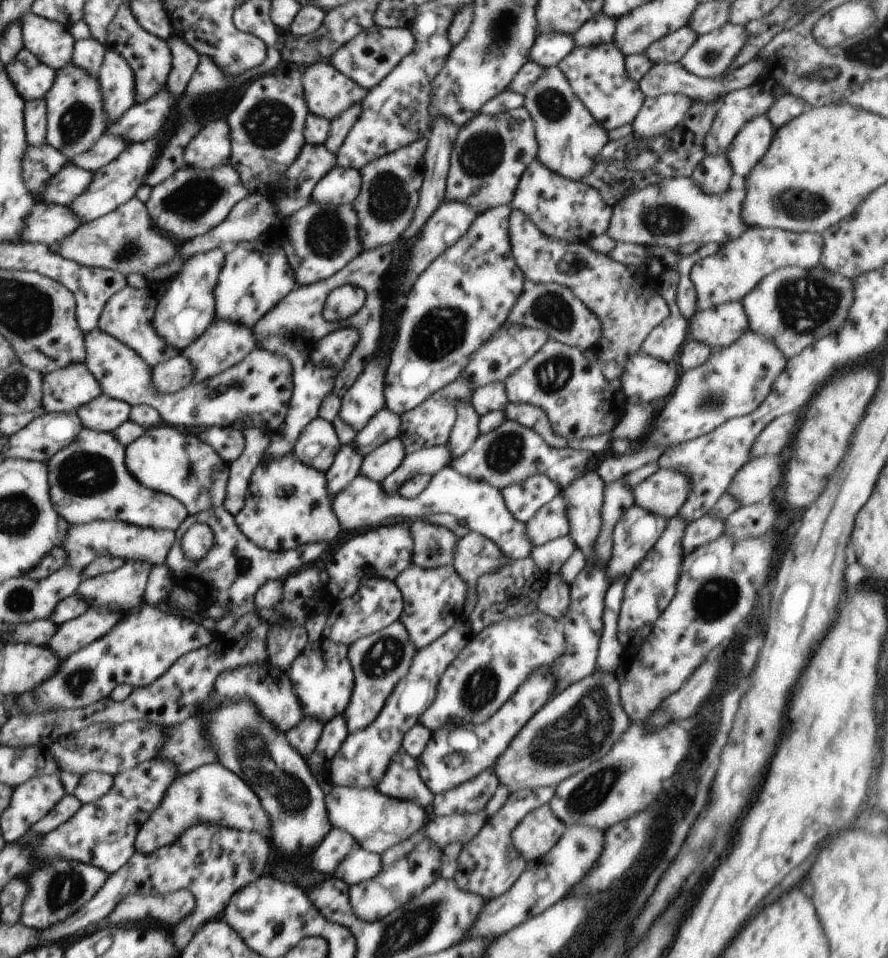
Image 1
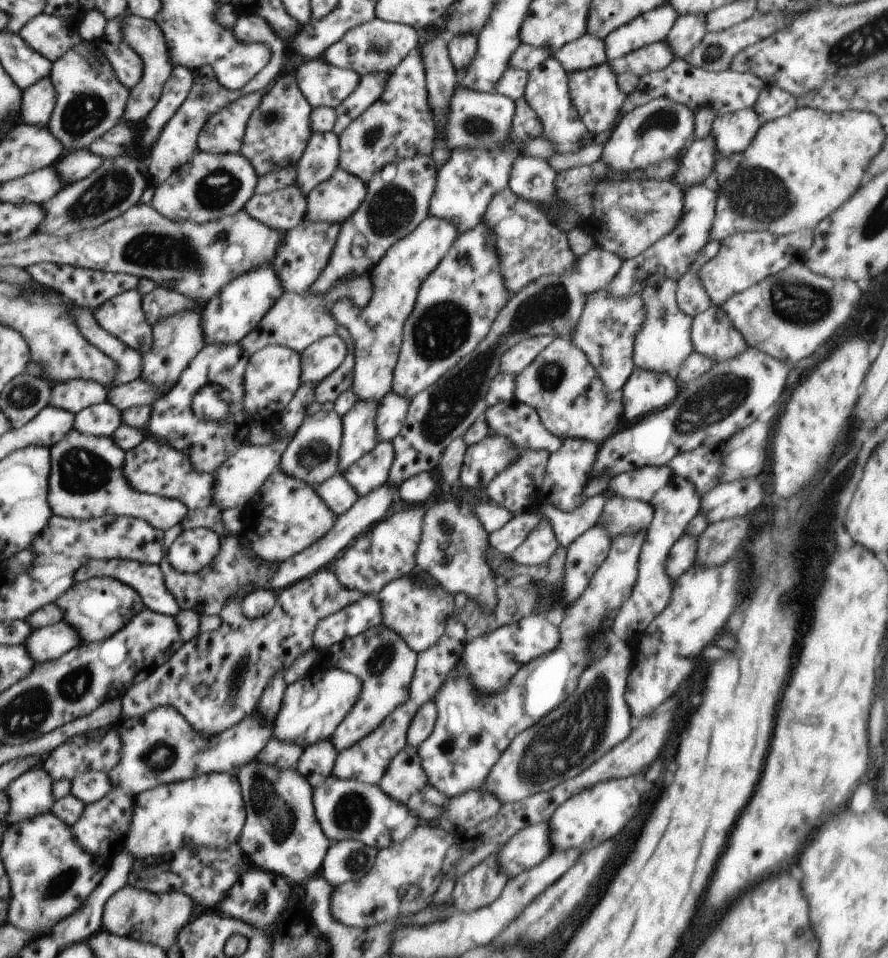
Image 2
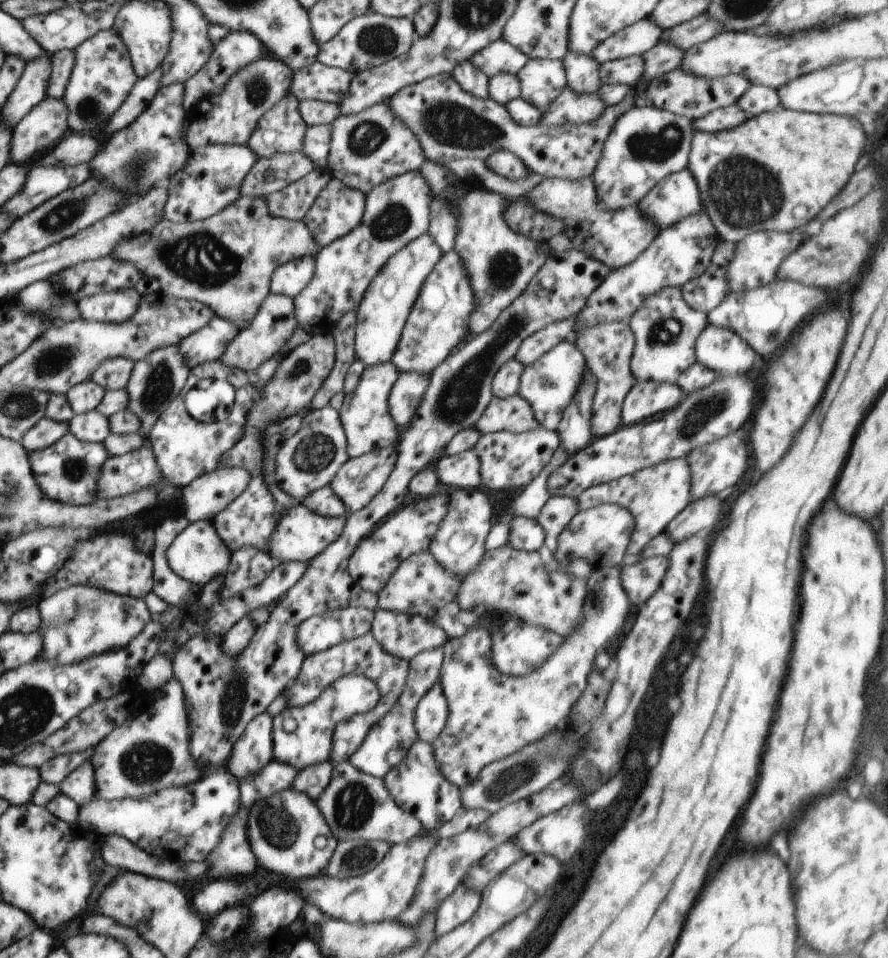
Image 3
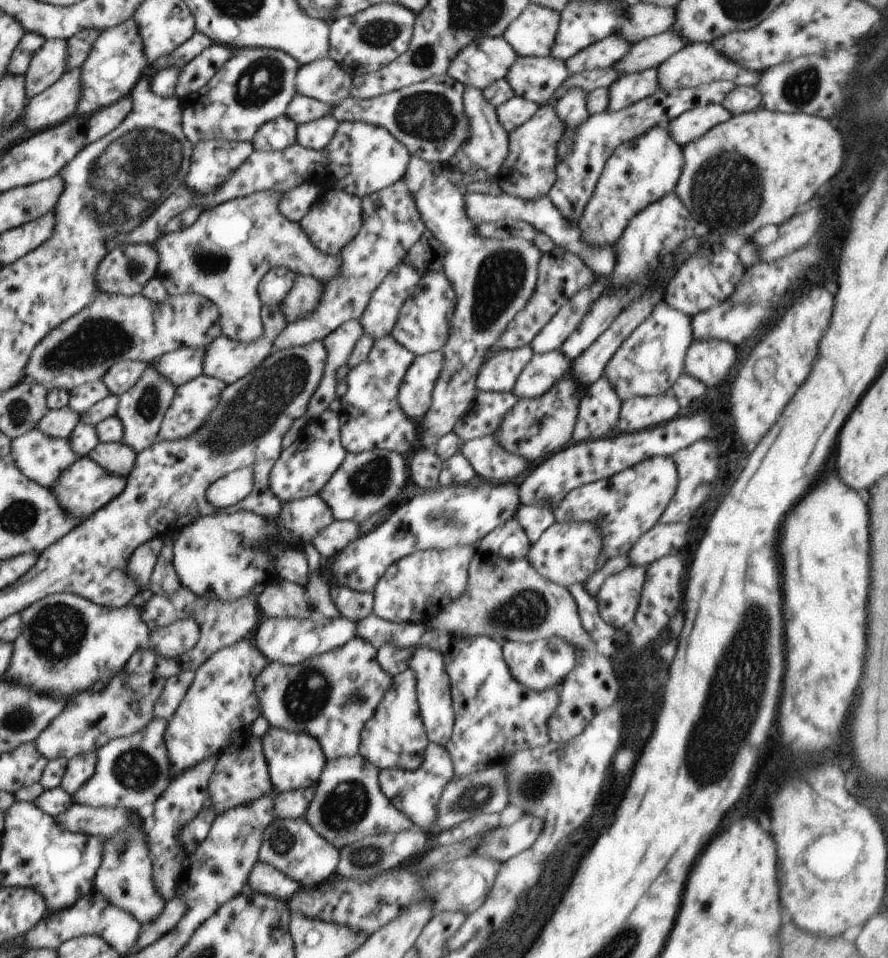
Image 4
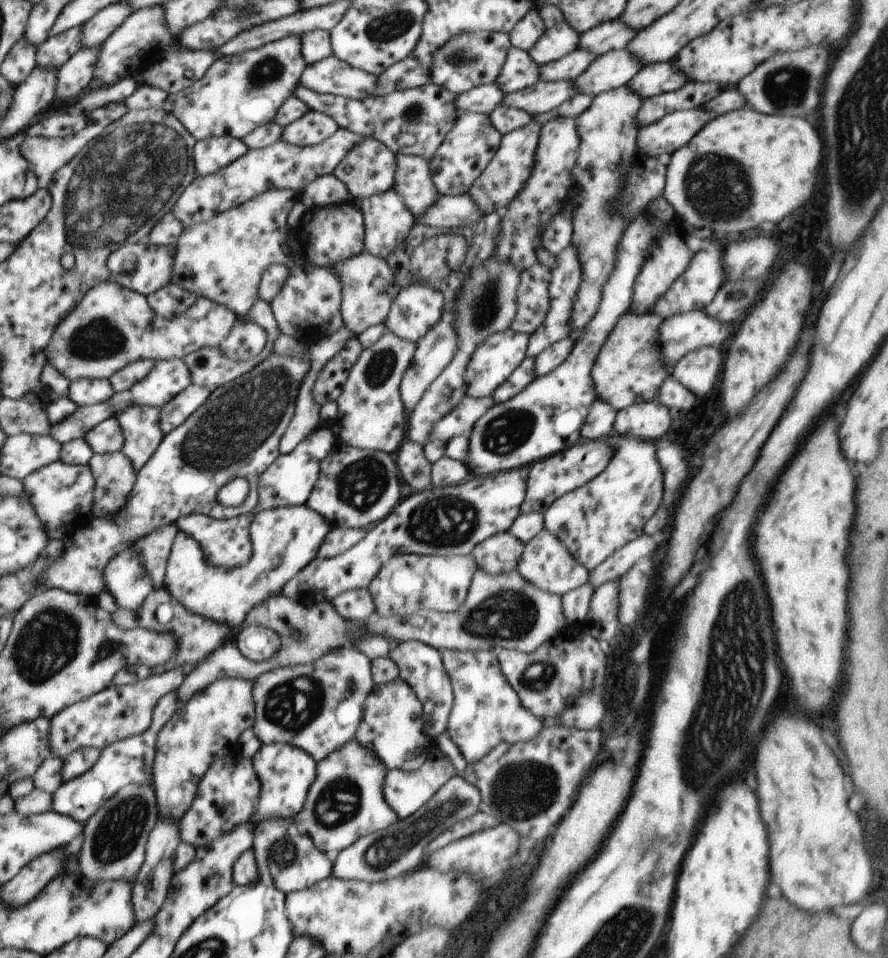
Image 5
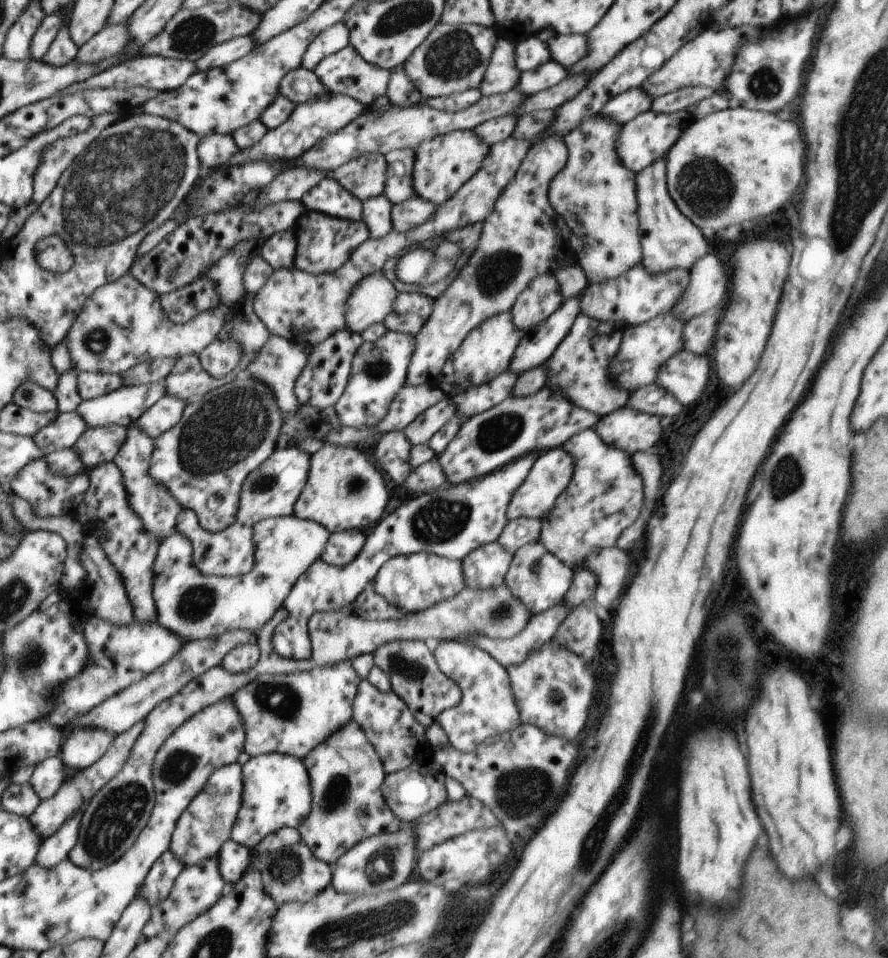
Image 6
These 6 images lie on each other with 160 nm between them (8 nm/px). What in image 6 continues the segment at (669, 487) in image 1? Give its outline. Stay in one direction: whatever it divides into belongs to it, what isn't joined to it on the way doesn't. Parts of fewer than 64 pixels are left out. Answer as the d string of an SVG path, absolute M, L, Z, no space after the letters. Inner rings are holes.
M538 540L523 546L513 554L504 584L524 608L527 608L532 615L539 615L562 602L575 573Z

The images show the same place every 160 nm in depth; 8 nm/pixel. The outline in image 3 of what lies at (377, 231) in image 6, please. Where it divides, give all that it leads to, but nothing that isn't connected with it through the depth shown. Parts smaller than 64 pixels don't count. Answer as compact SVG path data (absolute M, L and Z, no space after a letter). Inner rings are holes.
M419 170L391 178L365 196L361 223L346 236L318 251L314 276L308 281L306 288L293 298L297 325L284 346L281 346L282 354L288 354L314 335L331 333L330 328L347 312L357 312L366 289L386 261L428 232L432 201L430 185L422 178Z

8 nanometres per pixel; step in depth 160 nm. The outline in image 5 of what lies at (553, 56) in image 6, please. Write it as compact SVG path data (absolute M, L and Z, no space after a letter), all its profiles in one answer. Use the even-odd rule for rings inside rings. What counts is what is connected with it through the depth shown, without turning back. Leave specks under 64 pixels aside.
M618 20L602 23L586 32L580 33L577 48L593 55L625 49L633 39L633 36L637 35L637 32L632 31L631 28L628 28Z

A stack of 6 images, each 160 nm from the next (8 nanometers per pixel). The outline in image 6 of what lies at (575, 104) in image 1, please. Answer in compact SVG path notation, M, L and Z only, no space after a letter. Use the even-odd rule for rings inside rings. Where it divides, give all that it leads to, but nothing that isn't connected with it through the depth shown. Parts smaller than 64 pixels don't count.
M499 38L491 54L488 68L482 77L478 90L482 97L504 94L512 91L521 73L515 63L515 46L506 39Z

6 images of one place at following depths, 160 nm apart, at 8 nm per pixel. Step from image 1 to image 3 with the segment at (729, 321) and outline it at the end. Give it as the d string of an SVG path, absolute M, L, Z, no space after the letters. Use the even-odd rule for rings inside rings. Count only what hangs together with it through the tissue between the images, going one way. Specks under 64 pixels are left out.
M710 324L695 342L695 359L718 376L736 376L748 372L754 364L754 350L727 328Z

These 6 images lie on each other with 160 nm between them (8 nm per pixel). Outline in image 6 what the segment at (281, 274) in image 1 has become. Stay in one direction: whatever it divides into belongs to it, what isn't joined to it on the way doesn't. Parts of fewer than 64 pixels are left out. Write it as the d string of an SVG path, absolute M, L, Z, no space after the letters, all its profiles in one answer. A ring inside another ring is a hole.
M163 380L136 386L123 384L115 391L83 400L75 412L84 419L87 427L120 425L128 428L166 394Z

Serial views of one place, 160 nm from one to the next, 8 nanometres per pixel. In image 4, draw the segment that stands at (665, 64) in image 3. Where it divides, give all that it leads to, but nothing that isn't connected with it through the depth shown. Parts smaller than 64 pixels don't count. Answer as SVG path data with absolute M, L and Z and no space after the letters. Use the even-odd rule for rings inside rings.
M657 67L631 75L624 75L607 89L609 94L608 111L619 111L658 90Z

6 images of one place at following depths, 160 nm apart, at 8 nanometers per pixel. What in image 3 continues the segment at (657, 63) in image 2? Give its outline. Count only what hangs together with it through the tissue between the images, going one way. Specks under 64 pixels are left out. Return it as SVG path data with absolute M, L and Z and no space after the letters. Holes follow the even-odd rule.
M628 57L606 61L599 66L602 85L632 85L639 82L644 68L642 57Z

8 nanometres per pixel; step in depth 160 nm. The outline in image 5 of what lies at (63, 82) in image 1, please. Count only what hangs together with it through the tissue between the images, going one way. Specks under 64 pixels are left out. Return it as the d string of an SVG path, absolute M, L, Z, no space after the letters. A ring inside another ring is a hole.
M160 5L136 9L101 44L99 59L88 89L109 87L117 80L130 76L135 78L136 74L157 63L166 52L174 48L174 38L167 27L164 9Z

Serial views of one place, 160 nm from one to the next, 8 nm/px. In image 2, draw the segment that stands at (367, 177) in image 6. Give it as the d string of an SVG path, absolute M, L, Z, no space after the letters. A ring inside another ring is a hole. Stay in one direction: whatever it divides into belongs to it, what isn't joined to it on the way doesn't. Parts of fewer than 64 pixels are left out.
M447 10L436 23L429 24L420 32L419 46L411 52L393 70L387 80L381 97L368 107L358 118L340 133L338 166L346 172L356 175L364 184L382 170L386 164L395 164L402 159L411 159L416 155L431 156L435 141L435 122L427 96L425 68L419 53L421 44L428 33L446 31Z

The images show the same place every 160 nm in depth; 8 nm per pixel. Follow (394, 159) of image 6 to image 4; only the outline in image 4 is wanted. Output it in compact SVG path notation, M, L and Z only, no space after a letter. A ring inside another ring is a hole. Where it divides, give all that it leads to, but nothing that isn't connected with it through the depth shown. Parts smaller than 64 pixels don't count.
M412 155L402 178L425 228L446 247L445 275L455 292L449 335L441 348L443 367L434 385L430 406L422 417L419 441L424 447L435 446L439 438L452 432L454 423L475 399L479 368L489 349L531 298L542 256L531 241L512 237L483 239L474 235L476 225L466 216L464 192L455 186L450 174L452 172L442 164Z

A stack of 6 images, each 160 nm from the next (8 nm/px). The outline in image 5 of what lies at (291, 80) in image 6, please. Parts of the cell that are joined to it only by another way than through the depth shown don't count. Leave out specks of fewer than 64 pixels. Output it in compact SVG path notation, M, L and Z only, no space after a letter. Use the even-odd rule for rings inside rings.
M299 82L292 95L302 99L309 109L331 116L339 128L373 137L389 147L395 155L418 155L427 161L433 157L435 150L442 144L443 138L458 118L454 103L456 95L432 83L389 95L356 100L342 95L319 93Z

